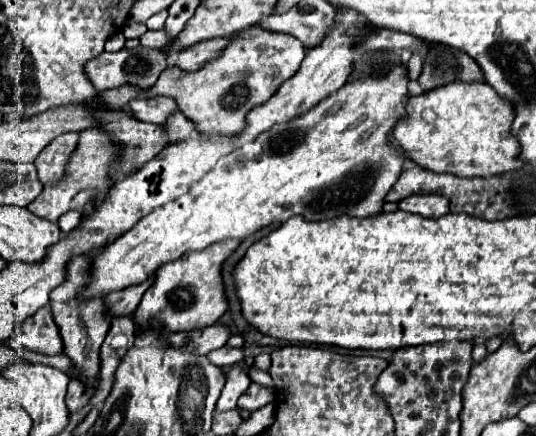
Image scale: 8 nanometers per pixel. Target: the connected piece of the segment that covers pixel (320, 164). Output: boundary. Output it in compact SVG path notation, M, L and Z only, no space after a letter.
M394 64L384 76L366 76L346 82L306 114L272 126L260 134L260 138L220 158L216 166L196 182L196 186L144 216L132 230L124 232L94 260L90 282L82 298L124 290L130 284L144 282L144 278L156 272L162 264L180 258L184 252L204 250L206 246L226 238L246 238L274 222L282 224L290 216L302 216L308 222L322 222L340 216L368 218L380 214L384 196L396 184L404 170L404 162L408 160L404 152L390 142L394 126L406 118L406 100L410 98L408 80L408 66Z

